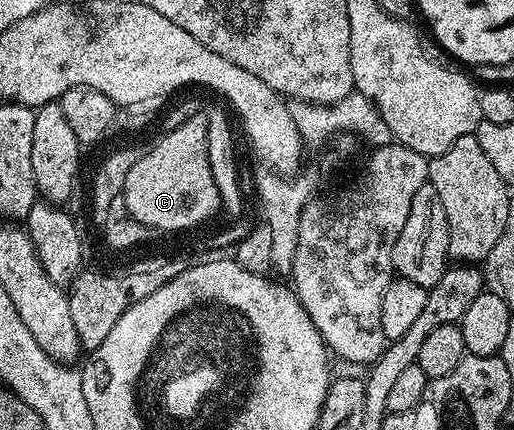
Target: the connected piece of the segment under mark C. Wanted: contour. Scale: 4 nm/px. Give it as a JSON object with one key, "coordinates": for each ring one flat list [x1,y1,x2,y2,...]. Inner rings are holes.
{"coordinates":[[195,111,175,130,162,134,163,138,146,154,139,156,129,173,125,175,122,195,129,211,135,212,145,223,167,223,169,228,197,222,217,206,217,184,213,181,212,167,209,165,209,123,206,112]]}

